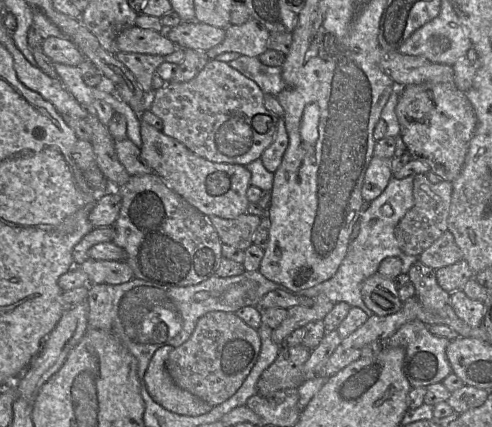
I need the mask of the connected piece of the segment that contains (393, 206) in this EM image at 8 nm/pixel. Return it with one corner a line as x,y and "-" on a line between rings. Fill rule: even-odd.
413,175
402,179
392,177
387,187
376,199
370,203
365,202
358,220
359,234
350,242
346,256
336,273
330,279
295,294
308,298
323,294
334,304
345,302
351,307
362,309
368,317
375,315
362,299
363,282
377,272
380,263
387,257
399,257
402,261
401,273
407,274
411,266
419,260
418,256
405,254
400,249
394,233
398,222
414,205
413,180

